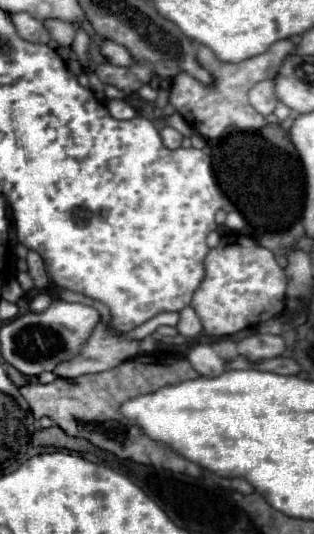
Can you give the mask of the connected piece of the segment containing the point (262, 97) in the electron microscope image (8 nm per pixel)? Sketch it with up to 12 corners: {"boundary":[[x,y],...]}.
{"boundary":[[276,78],[252,86],[248,98],[260,114],[272,114]]}

